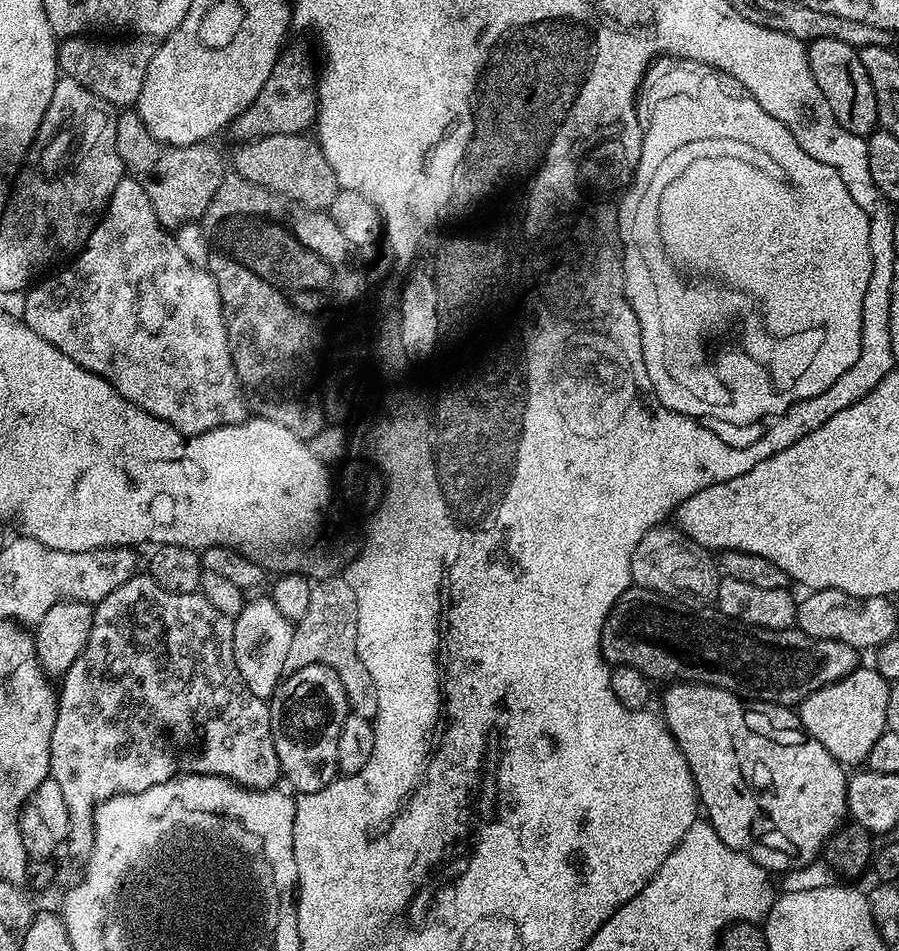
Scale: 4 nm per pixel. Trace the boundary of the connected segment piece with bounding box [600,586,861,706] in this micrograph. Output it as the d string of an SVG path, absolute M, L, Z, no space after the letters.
M629 588L612 607L602 626L600 653L609 665L639 668L645 677L653 681L713 684L715 688L735 692L745 700L761 700L767 704L785 706L799 706L805 696L846 678L861 663L861 653L850 645L837 640L814 638L796 626L782 630L754 628L742 626L739 620L731 620L719 610L688 610L692 612L680 612L676 616L676 608L677 601L668 596L645 588Z

